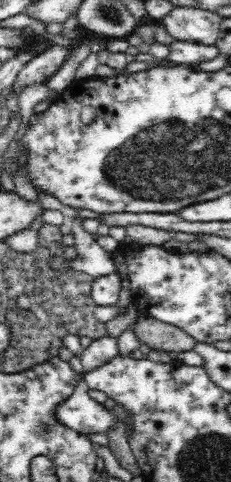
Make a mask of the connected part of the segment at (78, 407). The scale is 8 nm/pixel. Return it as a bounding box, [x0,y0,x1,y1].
[54,372,116,435]

